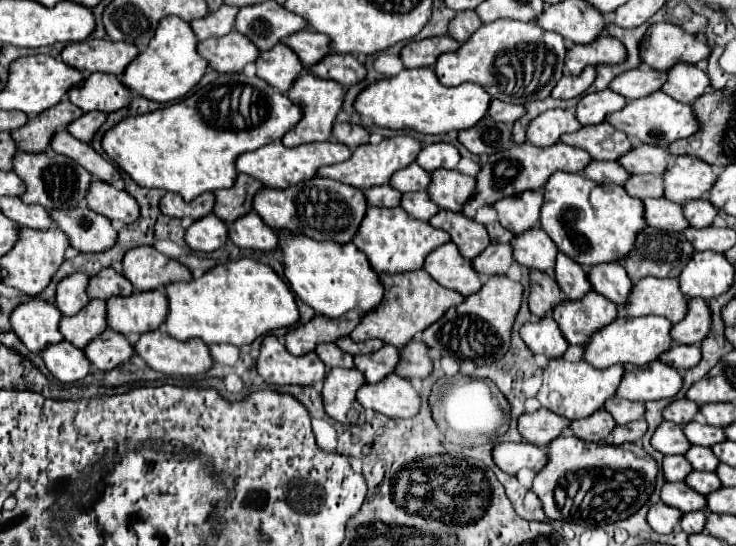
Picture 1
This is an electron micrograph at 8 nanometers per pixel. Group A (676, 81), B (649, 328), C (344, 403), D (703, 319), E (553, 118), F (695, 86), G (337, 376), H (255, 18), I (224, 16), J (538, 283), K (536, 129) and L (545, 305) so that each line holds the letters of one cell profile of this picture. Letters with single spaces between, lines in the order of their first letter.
A F
B
C G
D
E K
H
I
J L

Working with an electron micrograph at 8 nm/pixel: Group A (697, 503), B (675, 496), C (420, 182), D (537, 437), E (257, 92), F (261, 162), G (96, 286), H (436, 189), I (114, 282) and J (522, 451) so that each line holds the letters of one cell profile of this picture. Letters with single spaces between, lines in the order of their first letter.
A B
C
D
E
F
G I
H
J

